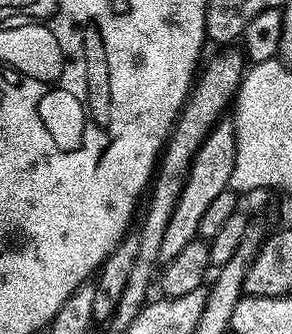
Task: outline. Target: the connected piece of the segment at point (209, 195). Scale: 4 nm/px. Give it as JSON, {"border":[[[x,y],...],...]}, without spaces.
{"border":[[[221,119],[210,130],[206,142],[194,154],[194,162],[190,166],[190,172],[186,178],[186,184],[182,186],[182,194],[178,198],[178,204],[174,206],[174,212],[170,214],[170,222],[166,225],[166,235],[162,237],[160,247],[160,259],[167,262],[178,258],[182,254],[182,249],[200,236],[200,223],[204,211],[210,207],[210,202],[218,198],[218,194],[229,191],[228,183],[230,174],[234,170],[234,150],[236,149],[236,139],[234,138],[234,126],[231,119]]]}

